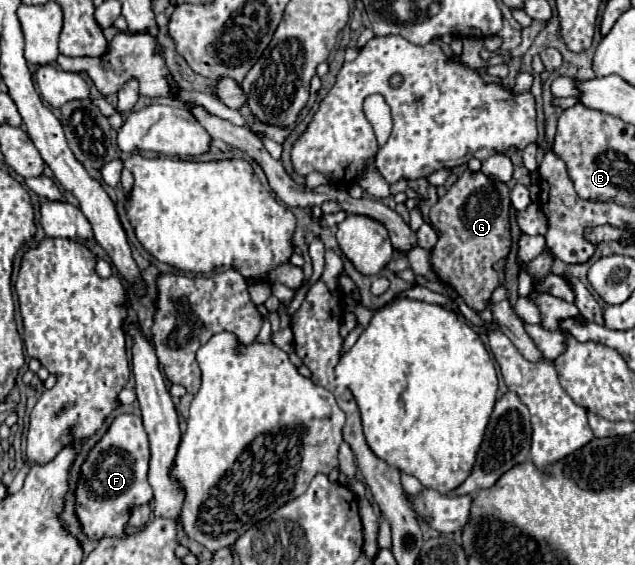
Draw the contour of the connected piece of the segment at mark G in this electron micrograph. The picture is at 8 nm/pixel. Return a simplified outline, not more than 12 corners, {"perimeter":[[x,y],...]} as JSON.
{"perimeter":[[464,171],[430,211],[432,271],[474,311],[512,247],[508,185]]}

